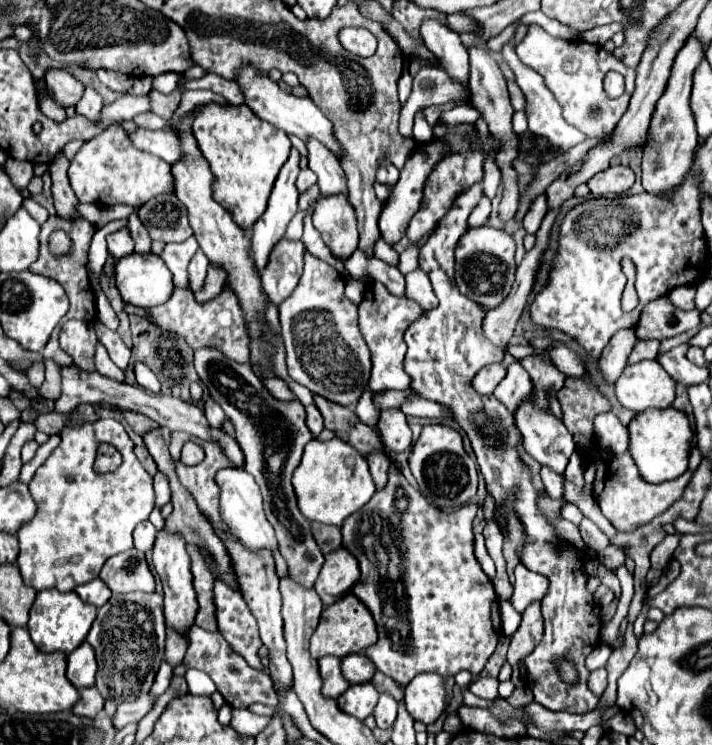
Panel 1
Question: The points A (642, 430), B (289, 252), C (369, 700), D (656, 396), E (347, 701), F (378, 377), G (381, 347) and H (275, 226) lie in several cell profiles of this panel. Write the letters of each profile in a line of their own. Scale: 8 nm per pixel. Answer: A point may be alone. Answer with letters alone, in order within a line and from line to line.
A
B
C E
D
F G
H

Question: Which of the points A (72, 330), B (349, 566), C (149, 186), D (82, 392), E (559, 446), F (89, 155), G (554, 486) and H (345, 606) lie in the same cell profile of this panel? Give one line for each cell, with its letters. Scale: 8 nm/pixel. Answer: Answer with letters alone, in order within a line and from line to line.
A
B
C F
D
E
G
H

